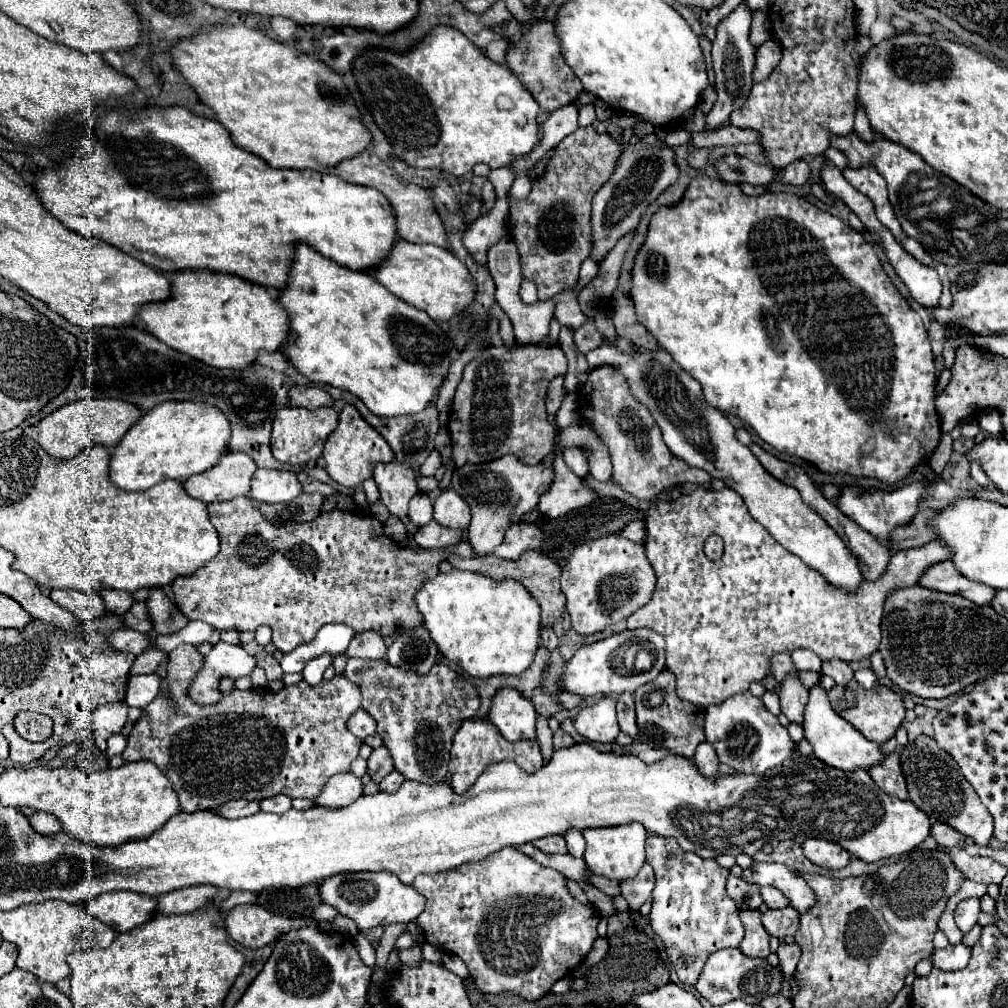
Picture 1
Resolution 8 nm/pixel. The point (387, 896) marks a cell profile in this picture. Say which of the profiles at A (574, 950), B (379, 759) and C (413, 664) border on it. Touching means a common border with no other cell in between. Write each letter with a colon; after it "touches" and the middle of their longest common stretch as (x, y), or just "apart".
A: touches (424, 899)
B: apart
C: apart

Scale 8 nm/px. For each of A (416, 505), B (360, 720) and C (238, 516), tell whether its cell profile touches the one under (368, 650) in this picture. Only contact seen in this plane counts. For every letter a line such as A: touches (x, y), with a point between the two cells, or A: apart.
A: apart
B: apart
C: touches (371, 629)

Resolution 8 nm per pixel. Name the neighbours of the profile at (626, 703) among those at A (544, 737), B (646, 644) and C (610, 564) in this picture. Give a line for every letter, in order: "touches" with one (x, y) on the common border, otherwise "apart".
A: apart
B: touches (624, 692)
C: apart

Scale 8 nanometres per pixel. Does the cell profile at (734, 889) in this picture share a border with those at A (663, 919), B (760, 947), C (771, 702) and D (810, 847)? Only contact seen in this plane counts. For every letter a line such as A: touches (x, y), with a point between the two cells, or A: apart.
A: touches (729, 895)
B: touches (749, 909)
C: apart
D: apart

